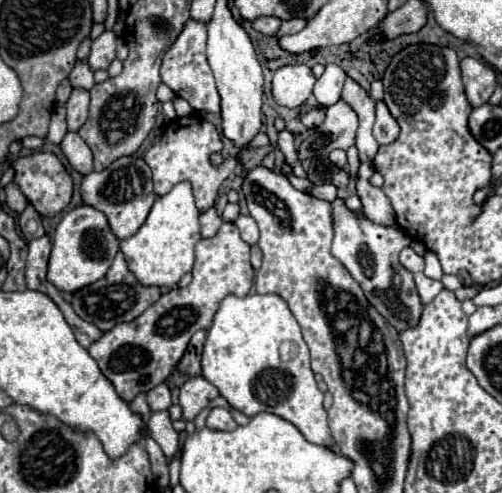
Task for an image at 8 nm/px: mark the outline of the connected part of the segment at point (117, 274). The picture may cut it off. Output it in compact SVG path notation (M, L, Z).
M119 251L113 265L109 267L107 275L103 279L99 279L97 283L83 287L81 291L73 293L73 309L77 311L77 315L81 315L81 319L95 323L95 327L99 327L101 331L109 331L119 323L127 323L137 319L149 305L153 305L157 299L161 297L161 289L159 287L145 287L137 281L137 277L129 271L123 253Z

